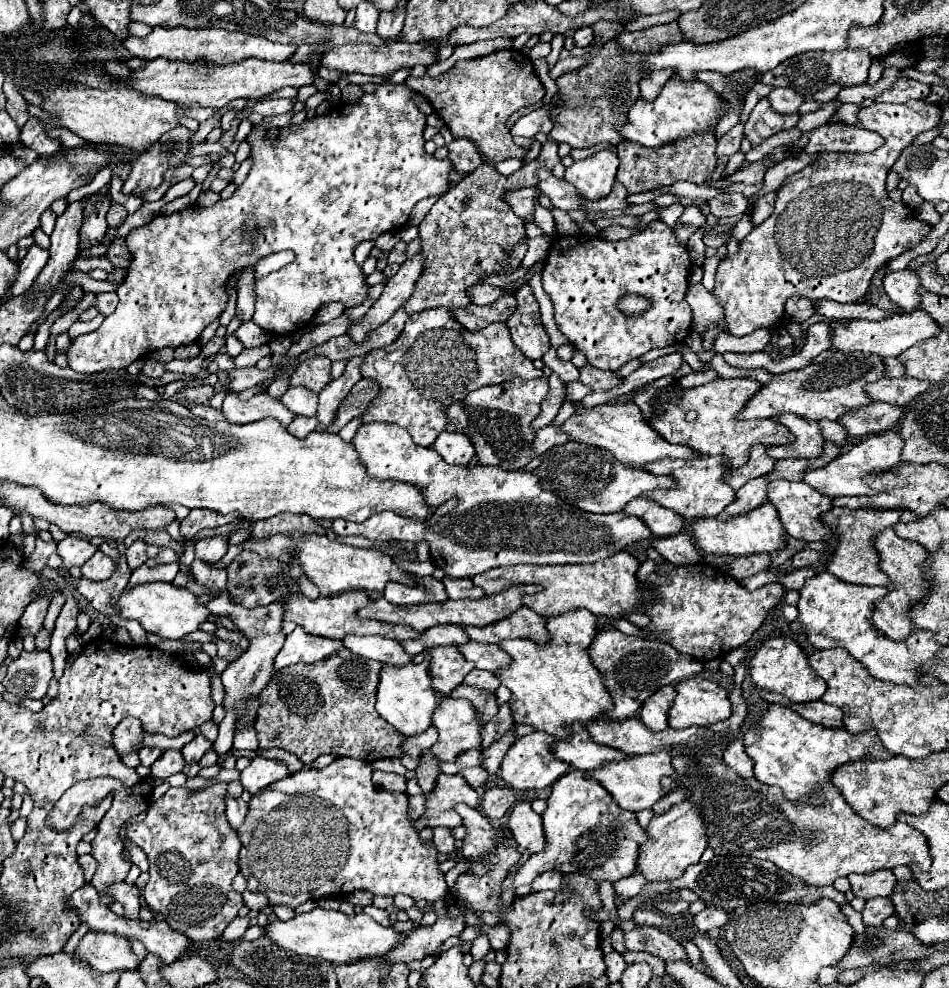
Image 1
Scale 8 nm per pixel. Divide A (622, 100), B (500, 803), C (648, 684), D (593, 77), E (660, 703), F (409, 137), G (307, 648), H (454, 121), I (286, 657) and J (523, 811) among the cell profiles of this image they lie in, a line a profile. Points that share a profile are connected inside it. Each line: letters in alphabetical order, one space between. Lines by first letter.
A D
B
C
E
F
G I
H
J

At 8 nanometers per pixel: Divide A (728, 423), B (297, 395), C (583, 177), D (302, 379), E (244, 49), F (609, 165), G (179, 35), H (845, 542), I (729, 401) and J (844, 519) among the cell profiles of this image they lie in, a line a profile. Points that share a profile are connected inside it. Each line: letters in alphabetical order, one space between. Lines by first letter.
A I
B
C F
D
E G
H J

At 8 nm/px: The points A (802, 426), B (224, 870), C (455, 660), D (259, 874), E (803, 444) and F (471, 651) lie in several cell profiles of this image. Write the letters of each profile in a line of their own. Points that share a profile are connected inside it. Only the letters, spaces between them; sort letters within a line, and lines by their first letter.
A E
B
C
D
F

